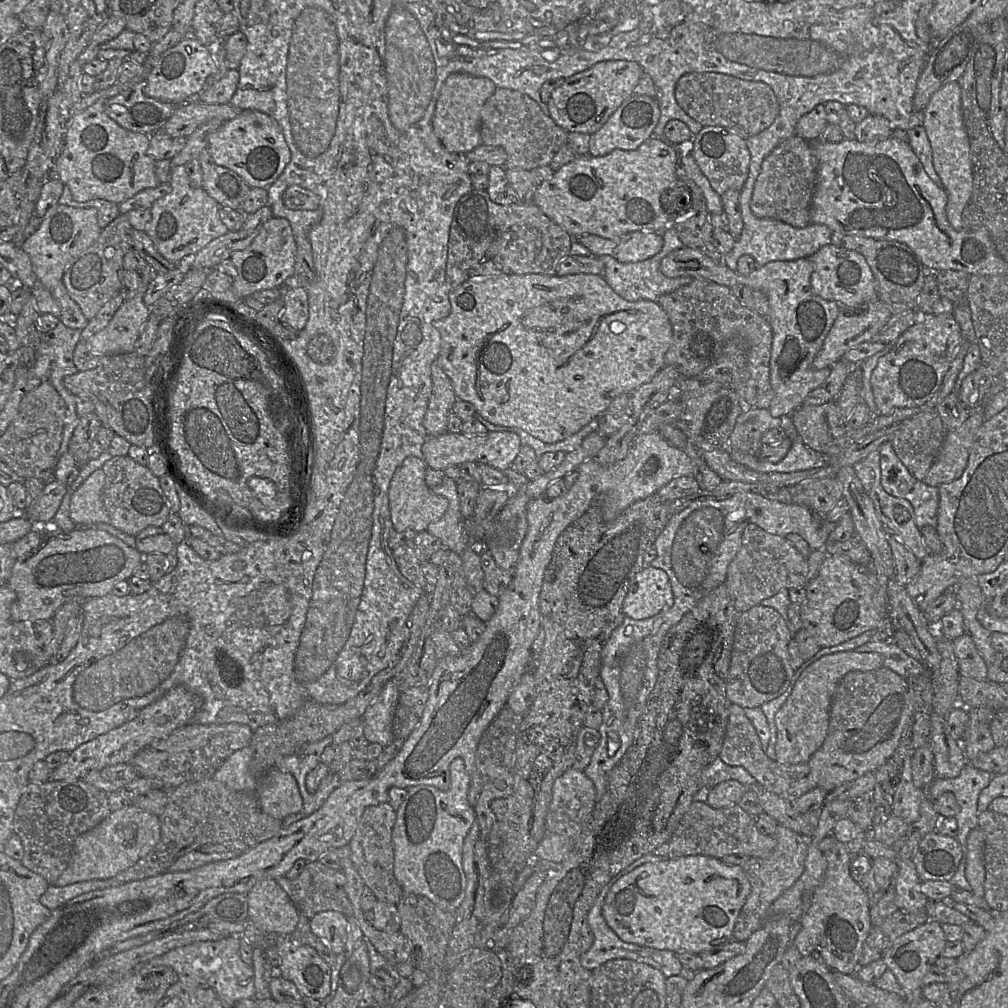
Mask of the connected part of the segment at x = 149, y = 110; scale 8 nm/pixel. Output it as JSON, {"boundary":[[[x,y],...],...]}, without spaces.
{"boundary":[[[147,78],[108,99],[105,102],[105,112],[121,127],[133,132],[152,136],[156,132],[162,131],[164,125],[174,113],[176,105],[146,96],[143,92],[146,86]]]}

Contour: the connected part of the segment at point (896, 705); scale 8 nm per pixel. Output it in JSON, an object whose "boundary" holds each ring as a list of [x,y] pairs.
{"boundary":[[[884,667],[868,672],[847,673],[837,684],[831,699],[826,738],[807,762],[816,787],[831,792],[843,783],[874,772],[885,764],[894,755],[904,732],[912,722],[913,714],[914,704],[910,685],[897,673]]]}

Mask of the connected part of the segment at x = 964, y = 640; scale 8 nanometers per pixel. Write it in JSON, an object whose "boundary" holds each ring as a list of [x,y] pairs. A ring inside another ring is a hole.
{"boundary":[[[965,632],[953,640],[953,646],[960,676],[986,680],[988,668],[978,652],[972,636]]]}

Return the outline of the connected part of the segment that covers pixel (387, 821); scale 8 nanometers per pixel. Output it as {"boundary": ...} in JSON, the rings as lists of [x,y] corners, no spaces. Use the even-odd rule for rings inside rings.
{"boundary":[[[388,802],[367,807],[348,845],[351,849],[351,861],[354,867],[377,900],[398,905],[404,891],[394,876],[392,829],[395,821],[396,811]]]}

